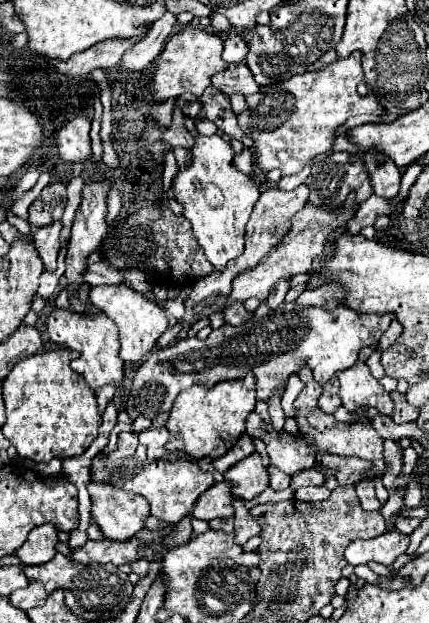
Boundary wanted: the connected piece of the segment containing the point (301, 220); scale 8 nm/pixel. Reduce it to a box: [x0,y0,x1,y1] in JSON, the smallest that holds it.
[227,194,355,306]

